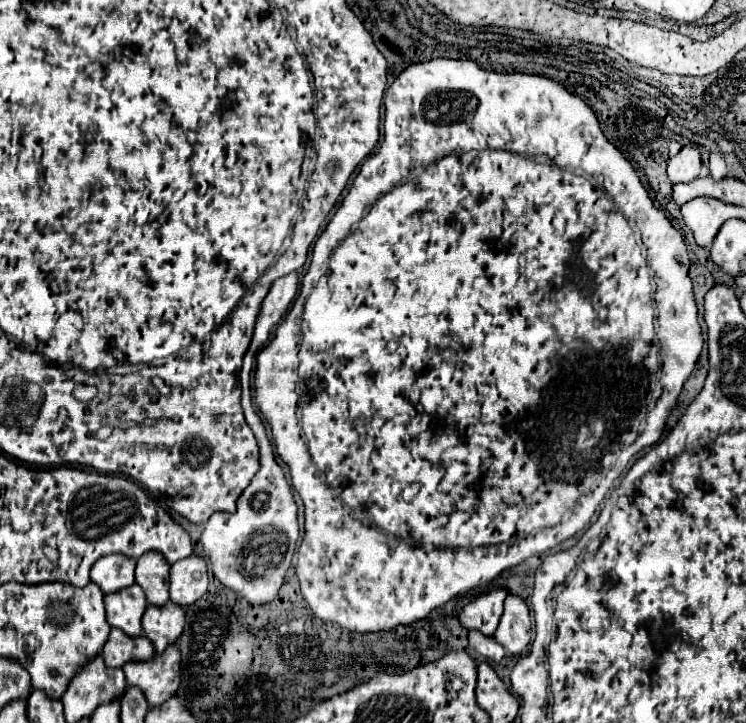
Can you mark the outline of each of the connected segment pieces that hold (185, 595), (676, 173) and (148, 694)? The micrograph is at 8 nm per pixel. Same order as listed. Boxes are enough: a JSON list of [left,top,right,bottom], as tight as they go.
[[171,555,207,607],[667,145,701,185],[123,645,179,707]]

